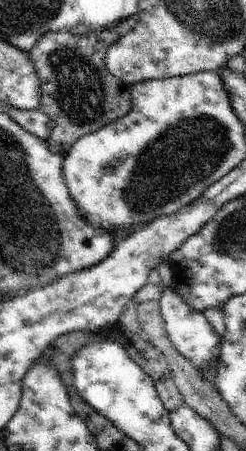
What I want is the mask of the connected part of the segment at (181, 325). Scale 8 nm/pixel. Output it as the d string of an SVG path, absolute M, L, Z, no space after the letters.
M168 285L162 297L159 299L161 307L162 319L164 319L164 329L168 334L168 339L172 342L172 345L184 356L186 359L190 359L194 363L195 367L202 369L206 367L210 361L219 359L214 357L220 347L221 339L216 335L214 328L208 323L205 313L196 311L194 307L191 307L184 301L182 295L178 295L174 291L174 287Z

